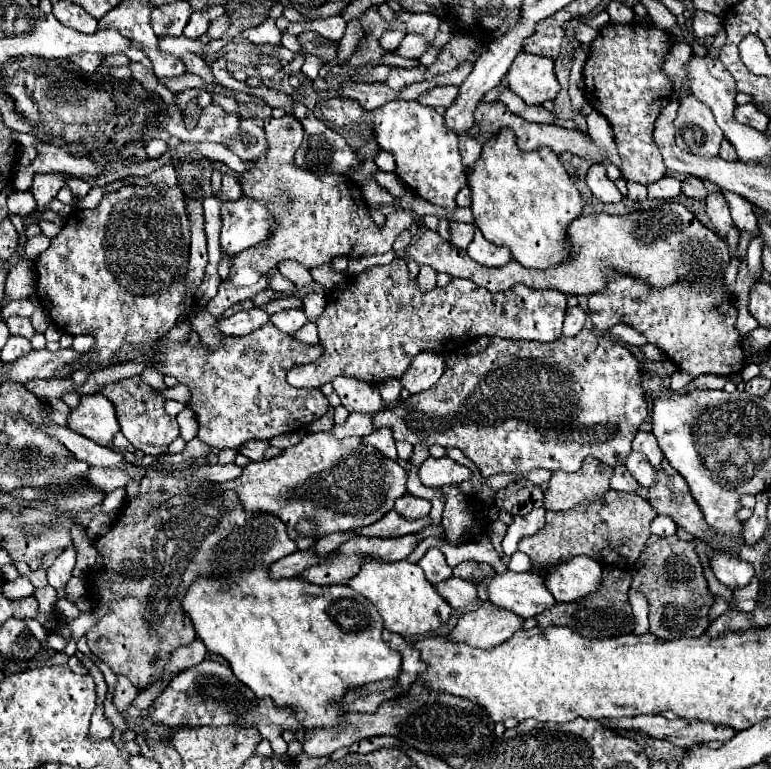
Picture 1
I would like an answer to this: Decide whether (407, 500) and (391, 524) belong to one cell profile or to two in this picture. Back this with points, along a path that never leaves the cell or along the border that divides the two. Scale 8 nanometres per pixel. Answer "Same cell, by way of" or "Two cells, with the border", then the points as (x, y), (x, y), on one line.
Two cells, with the border (393, 510), (396, 513), (398, 513), (399, 516), (405, 517), (407, 520), (418, 520), (420, 519), (420, 517), (425, 517), (427, 514), (430, 514)

